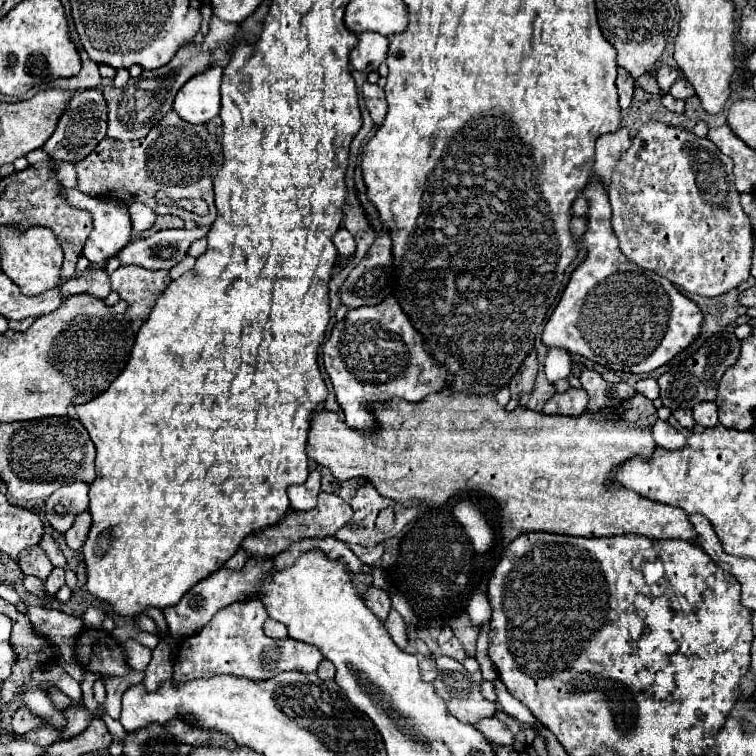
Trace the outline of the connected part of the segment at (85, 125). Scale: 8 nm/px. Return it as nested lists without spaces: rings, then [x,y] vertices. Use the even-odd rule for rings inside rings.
[[[76,90],[68,104],[66,114],[58,122],[58,128],[44,144],[44,152],[52,160],[78,162],[78,160],[84,160],[104,136],[106,136],[106,102],[102,98],[102,92],[100,90]]]

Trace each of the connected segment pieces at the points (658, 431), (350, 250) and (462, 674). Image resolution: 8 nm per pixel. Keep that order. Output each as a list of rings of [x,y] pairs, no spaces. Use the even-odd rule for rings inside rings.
[[[656,420],[654,422],[652,436],[654,436],[654,440],[656,440],[658,446],[668,448],[668,450],[676,450],[676,448],[682,448],[686,444],[686,438],[674,426],[670,426],[664,420]]]
[[[340,228],[340,230],[332,236],[332,242],[334,242],[336,250],[338,250],[342,256],[350,256],[350,254],[354,254],[354,250],[356,250],[354,238],[352,238],[344,228]]]
[[[438,658],[438,678],[434,680],[434,688],[438,690],[438,696],[446,700],[450,714],[466,724],[492,718],[500,710],[500,706],[496,708],[496,702],[488,702],[482,696],[480,684],[476,684],[470,672],[454,658]]]

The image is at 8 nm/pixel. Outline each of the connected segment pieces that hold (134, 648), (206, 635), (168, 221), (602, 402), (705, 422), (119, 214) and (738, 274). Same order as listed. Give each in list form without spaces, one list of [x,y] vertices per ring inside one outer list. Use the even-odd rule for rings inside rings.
[[[134,640],[122,642],[122,650],[124,650],[128,664],[134,666],[136,670],[144,670],[151,660],[152,651],[140,642]]]
[[[258,600],[226,606],[226,610],[220,610],[198,634],[188,636],[180,642],[174,662],[174,678],[186,678],[188,682],[198,678],[212,678],[218,674],[238,674],[244,678],[262,680],[286,670],[316,672],[320,662],[324,660],[322,652],[312,644],[302,644],[292,638],[268,638],[262,630],[266,618],[268,614]]]
[[[158,216],[154,226],[146,232],[140,234],[140,238],[148,238],[152,236],[154,232],[160,232],[160,230],[168,230],[168,228],[184,228],[184,222],[178,218],[178,216]]]
[[[584,370],[580,376],[580,382],[582,382],[582,388],[588,392],[588,408],[586,410],[590,410],[590,412],[618,406],[636,394],[634,386],[630,386],[626,382],[618,382],[618,384],[606,382],[594,370]]]
[[[700,402],[698,406],[692,408],[696,424],[704,428],[714,428],[718,424],[718,408],[714,402]]]
[[[64,190],[64,196],[72,206],[88,210],[94,216],[94,228],[84,246],[84,256],[92,264],[102,264],[102,262],[110,260],[132,240],[132,220],[130,220],[126,202],[118,202],[114,198],[92,198],[92,196],[82,194],[80,190]]]
[[[662,122],[644,124],[638,130],[636,138],[632,140],[630,150],[620,158],[620,162],[618,162],[618,166],[616,166],[614,174],[612,174],[612,184],[608,188],[608,196],[610,196],[610,204],[612,204],[612,228],[616,232],[616,238],[620,240],[620,250],[626,254],[626,258],[636,262],[640,268],[652,270],[658,276],[668,278],[678,288],[684,288],[684,292],[700,294],[700,296],[722,296],[722,294],[726,294],[728,290],[736,288],[740,282],[744,282],[750,276],[752,250],[754,250],[752,224],[750,224],[748,216],[744,214],[744,210],[740,206],[740,192],[734,186],[734,174],[732,174],[730,158],[726,158],[708,138],[698,138],[692,132],[688,132],[686,128],[666,126]]]

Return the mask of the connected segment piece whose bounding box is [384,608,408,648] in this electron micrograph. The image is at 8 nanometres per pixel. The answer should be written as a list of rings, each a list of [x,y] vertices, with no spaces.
[[[392,608],[390,610],[390,614],[388,614],[388,618],[386,618],[386,622],[384,622],[384,628],[386,628],[386,632],[390,634],[390,638],[400,646],[400,648],[406,648],[406,632],[404,632],[404,620],[402,620],[402,616]]]

